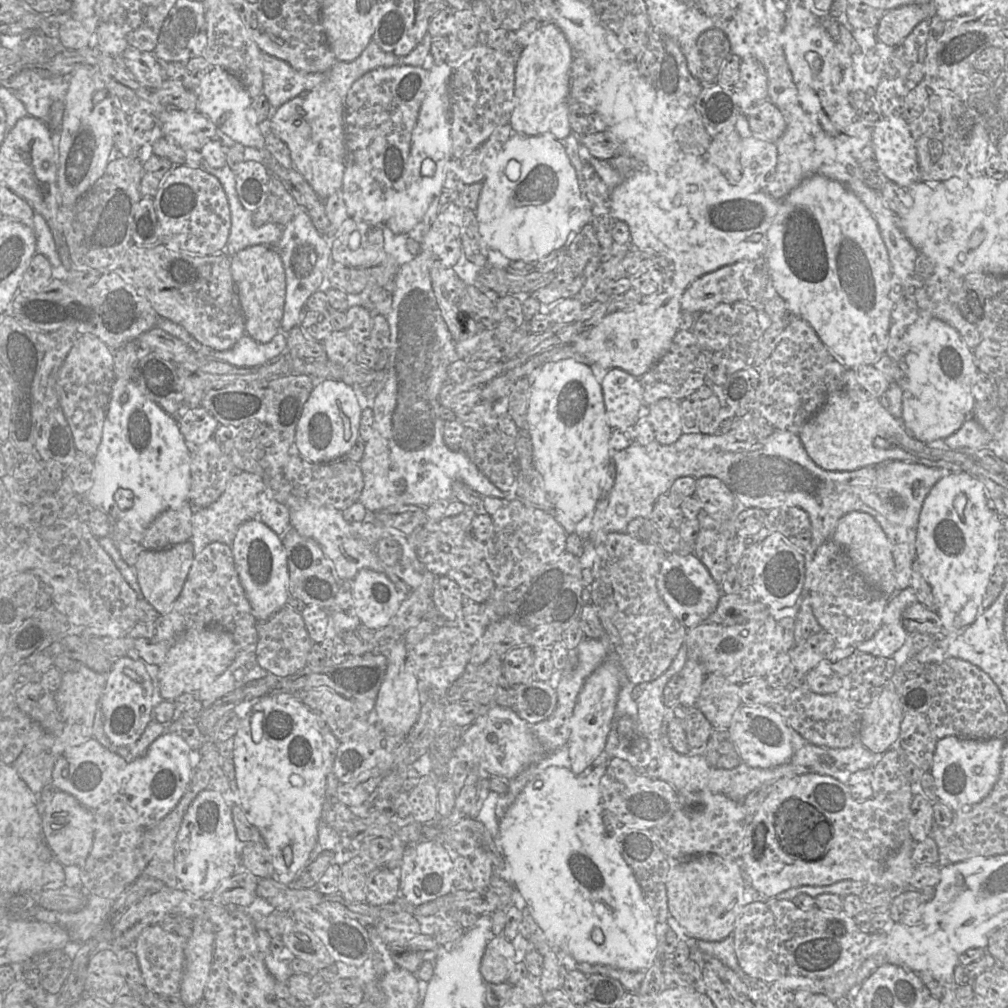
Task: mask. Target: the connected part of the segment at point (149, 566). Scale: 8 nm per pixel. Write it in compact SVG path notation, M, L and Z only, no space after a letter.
M186 541L163 550L143 549L135 564L136 575L145 598L160 615L170 611L180 595L195 557L192 542Z

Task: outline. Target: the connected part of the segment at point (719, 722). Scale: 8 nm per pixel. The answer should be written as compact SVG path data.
M707 673L696 707L714 729L728 729L733 714L742 705L740 684L735 684L716 673Z

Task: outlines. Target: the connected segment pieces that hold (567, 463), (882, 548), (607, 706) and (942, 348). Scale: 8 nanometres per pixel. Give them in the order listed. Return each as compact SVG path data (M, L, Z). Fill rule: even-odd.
M574 358L548 362L530 385L527 408L527 431L533 447L533 465L540 473L544 489L557 512L578 524L593 513L602 498L602 480L611 461L610 428L601 384L594 377L590 365Z
M860 511L845 514L837 523L833 539L844 549L857 572L870 587L885 596L896 593L895 564L890 543L871 515Z
M616 656L608 658L589 675L578 695L570 719L570 734L566 745L536 762L538 769L559 766L570 769L575 775L585 769L592 770L595 759L604 750L621 683L622 669Z
M921 313L907 329L904 362L907 380L902 394L902 425L923 443L946 439L972 417L975 407L972 387L979 370L972 350L954 327L929 313Z

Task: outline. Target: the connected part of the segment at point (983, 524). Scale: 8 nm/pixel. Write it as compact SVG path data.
M953 472L945 475L931 488L924 499L917 526L916 535L916 560L919 563L923 576L931 587L938 613L943 625L943 631L953 632L965 630L976 620L976 612L986 591L991 575L997 564L997 550L999 548L1000 516L993 510L993 502L989 498L987 491L981 481L967 472Z

